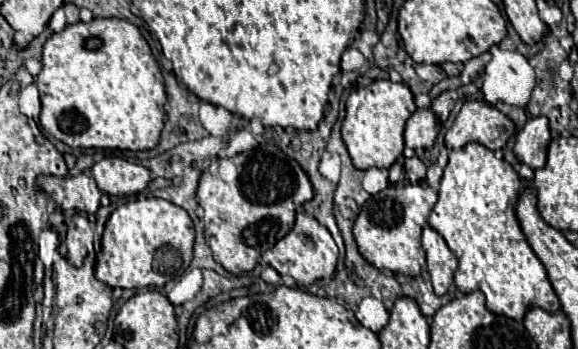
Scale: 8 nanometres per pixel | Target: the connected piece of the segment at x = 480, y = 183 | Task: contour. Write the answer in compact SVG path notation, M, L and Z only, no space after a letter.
M468 143L460 149L450 151L448 165L438 189L438 201L428 217L428 223L444 237L450 251L458 257L458 269L454 273L456 287L462 293L472 293L476 289L482 291L486 295L488 311L516 321L522 321L530 307L540 307L548 313L558 311L558 297L546 277L546 269L530 249L514 215L514 203L520 191L522 181L508 161L496 159L494 153L490 149L484 149L482 145Z

